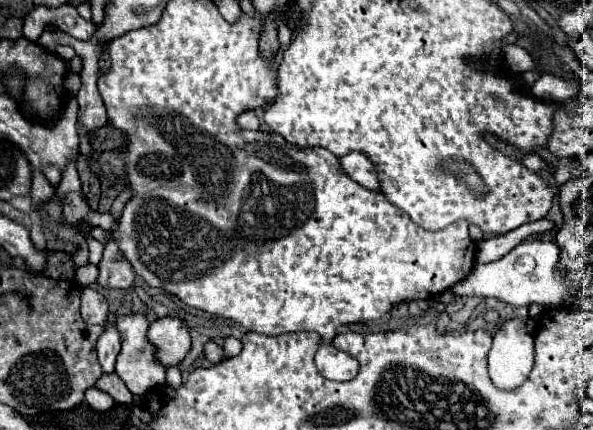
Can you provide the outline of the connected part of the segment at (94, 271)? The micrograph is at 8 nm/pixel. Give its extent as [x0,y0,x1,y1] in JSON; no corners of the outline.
[76,264,98,286]

